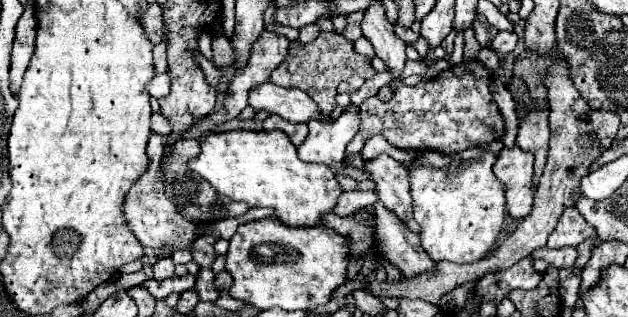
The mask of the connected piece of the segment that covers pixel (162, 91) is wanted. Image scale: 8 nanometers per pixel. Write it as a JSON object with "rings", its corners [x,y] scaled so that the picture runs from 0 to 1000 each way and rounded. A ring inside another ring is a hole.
{"rings":[[[261,230],[261,237],[252,237],[248,249],[242,249],[236,262],[236,287],[245,312],[255,312],[255,306],[264,306],[271,293],[271,237]]]}

